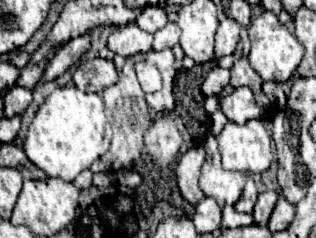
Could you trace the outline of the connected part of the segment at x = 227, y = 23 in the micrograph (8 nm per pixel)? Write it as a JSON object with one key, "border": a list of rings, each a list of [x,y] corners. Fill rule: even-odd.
{"border":[[[222,18],[215,34],[215,58],[234,54],[236,44],[238,44],[238,34],[240,34],[240,24],[232,18]]]}

